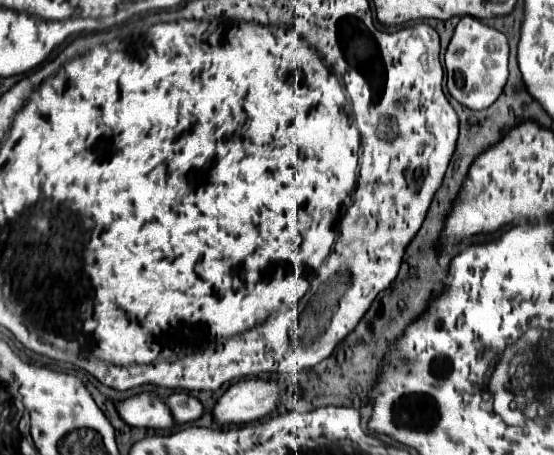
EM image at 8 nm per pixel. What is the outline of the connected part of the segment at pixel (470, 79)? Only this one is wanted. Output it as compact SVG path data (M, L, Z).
M462 16L448 44L444 66L446 66L446 78L448 78L446 86L450 96L470 110L484 110L490 104L494 104L508 78L506 36L472 16Z

